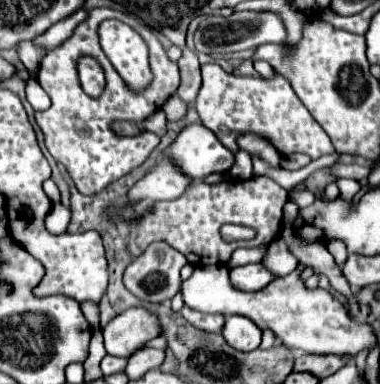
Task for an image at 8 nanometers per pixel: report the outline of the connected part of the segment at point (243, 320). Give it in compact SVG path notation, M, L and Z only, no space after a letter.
M241 315L225 317L221 335L231 347L237 347L239 351L253 351L261 343L261 329L251 319Z

